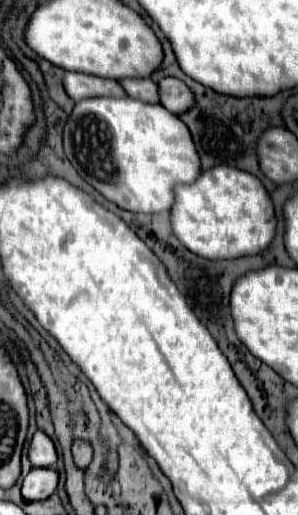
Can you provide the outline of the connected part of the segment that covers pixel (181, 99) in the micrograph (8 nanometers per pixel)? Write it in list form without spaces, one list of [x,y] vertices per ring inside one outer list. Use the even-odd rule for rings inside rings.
[[[164,78],[158,86],[160,86],[160,102],[172,114],[182,114],[188,112],[192,106],[196,106],[196,96],[182,80]]]

